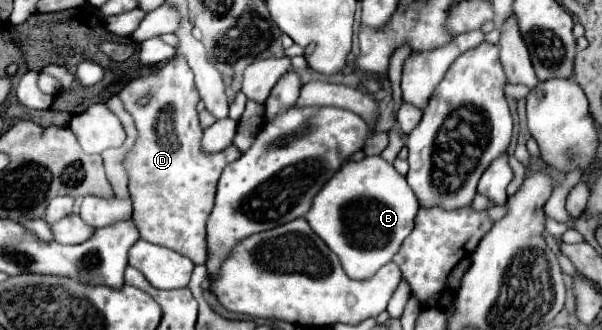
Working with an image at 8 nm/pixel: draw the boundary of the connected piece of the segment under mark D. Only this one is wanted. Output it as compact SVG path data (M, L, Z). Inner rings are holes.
M175 55L155 75L135 79L119 93L137 127L135 145L125 155L123 165L129 175L129 193L135 209L133 221L141 239L169 247L203 265L207 261L205 227L213 209L217 179L225 165L235 161L241 151L233 145L215 155L201 151L199 139L203 129L199 127L195 111L199 93L193 83L193 73L183 59L185 57ZM139 97L149 97L147 105L139 107Z

